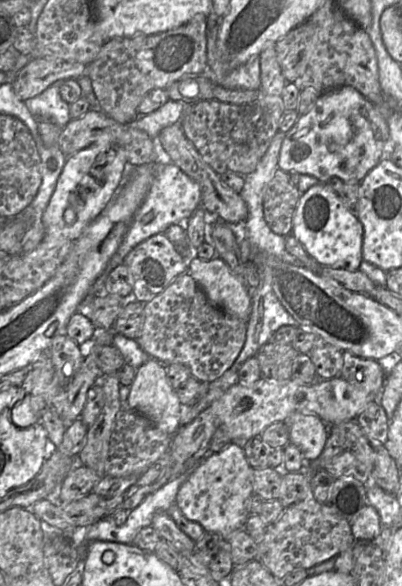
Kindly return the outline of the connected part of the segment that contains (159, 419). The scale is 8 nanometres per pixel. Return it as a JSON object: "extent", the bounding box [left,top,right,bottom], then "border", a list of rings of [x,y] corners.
{"extent":[127,358,181,436],"border":[[[153,358],[136,369],[127,403],[133,411],[148,418],[165,434],[174,436],[180,427],[181,403],[175,389],[168,381],[166,366]]]}

